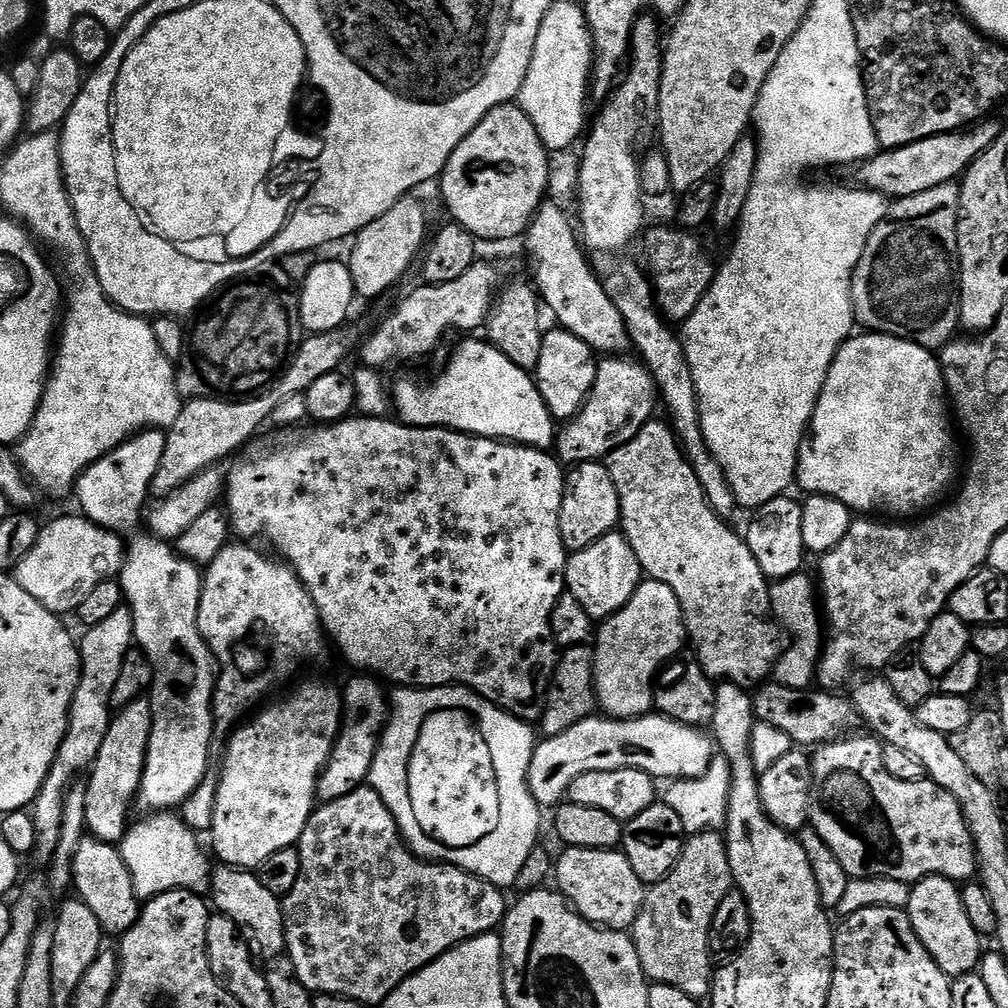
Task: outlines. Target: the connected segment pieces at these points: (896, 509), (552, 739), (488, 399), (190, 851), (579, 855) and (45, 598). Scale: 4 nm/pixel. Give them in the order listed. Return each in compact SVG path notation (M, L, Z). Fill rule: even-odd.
M868 332L863 335L853 335L836 351L834 362L826 374L826 382L820 391L812 420L808 424L807 433L800 444L800 453L796 459L795 483L801 484L806 490L805 493L834 498L845 504L847 508L851 508L856 514L885 512L888 515L885 517L888 518L912 518L915 512L923 513L931 509L937 503L935 500L947 490L948 483L956 476L956 436L952 433L953 421L950 419L950 400L944 386L944 369L940 367L939 359L929 349L918 346L914 342L897 336L886 336L882 332Z
M593 714L570 726L570 730L541 739L535 745L526 764L528 789L533 801L547 810L567 797L568 787L582 774L633 768L664 782L694 780L710 767L713 759L714 740L707 731L691 728L668 716L649 714L633 720L613 720Z
M487 339L468 340L456 348L448 369L437 378L436 384L419 384L416 380L400 380L392 388L390 400L394 412L409 428L451 428L454 432L466 432L469 436L487 436L522 444L530 448L548 450L554 444L554 421L542 394L536 388L536 381L525 369L519 368L506 354L498 351Z
M156 810L141 824L134 824L123 833L118 847L126 870L130 870L137 900L147 902L163 892L209 887L214 871L213 865L208 865L209 853L206 848L204 853L201 837L179 814L172 810Z
M565 847L564 853L554 864L554 881L555 887L561 896L576 909L576 913L587 920L588 923L597 925L602 928L613 930L628 930L636 923L638 914L644 905L646 895L646 886L634 874L634 866L624 857L623 851L609 850L607 848L570 848Z
M82 514L75 515L60 516L49 524L45 523L38 534L38 542L34 542L34 550L26 554L22 565L22 583L26 594L30 594L30 598L34 598L46 610L57 614L75 613L82 598L86 598L86 594L90 594L96 584L119 577L124 567L125 541L117 533L98 527L93 520L88 520Z

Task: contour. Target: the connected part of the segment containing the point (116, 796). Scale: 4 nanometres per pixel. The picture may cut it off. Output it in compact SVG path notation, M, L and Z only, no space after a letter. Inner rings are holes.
M141 698L130 702L113 715L112 725L108 727L106 738L102 738L102 750L98 752L96 763L90 769L90 775L87 777L89 780L86 780L87 827L91 831L93 828L96 831L93 833L105 842L115 841L129 823L128 811L132 808L132 800L134 804L137 799L140 783L144 777L144 763L148 757L151 733L152 701L148 698Z

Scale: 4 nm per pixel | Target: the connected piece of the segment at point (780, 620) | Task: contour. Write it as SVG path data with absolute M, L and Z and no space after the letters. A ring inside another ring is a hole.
M805 574L787 576L785 580L777 580L770 588L770 611L775 623L788 631L788 644L781 651L776 661L774 676L786 687L807 689L816 679L816 665L822 655L822 636L820 626L814 620L814 580Z

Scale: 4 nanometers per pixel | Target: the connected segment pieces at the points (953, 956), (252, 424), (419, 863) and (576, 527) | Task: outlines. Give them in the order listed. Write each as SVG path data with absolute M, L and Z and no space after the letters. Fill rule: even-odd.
M926 876L917 880L911 885L906 911L914 926L914 934L918 934L922 946L926 946L944 973L955 978L977 971L982 955L982 937L978 930L974 930L970 918L966 918L957 881L947 880L945 876Z
M313 332L305 335L300 349L287 361L286 367L272 381L270 390L261 391L251 398L199 398L188 400L178 414L172 427L166 432L166 450L162 454L162 466L152 479L151 495L156 498L168 496L178 490L193 476L209 471L223 456L236 452L260 427L269 423L272 412L284 399L291 395L307 392L318 378L337 371L340 363L348 356L348 351L356 344L352 332Z
M361 786L355 788L350 794L346 794L337 800L321 803L313 811L308 820L308 825L302 830L300 842L300 861L302 870L298 874L298 882L294 882L294 890L290 890L288 896L283 897L284 910L284 943L286 955L294 962L298 982L306 986L306 990L313 994L325 996L342 996L345 1000L356 1000L362 1006L368 1004L383 1005L387 996L399 988L400 983L408 979L416 972L421 972L427 964L434 962L442 954L446 954L458 944L465 944L467 940L473 940L487 932L496 932L504 923L506 915L505 893L489 880L481 876L475 876L473 872L467 872L465 868L455 868L453 864L441 864L429 862L411 851L400 835L400 827L392 817L392 811L384 805L384 800L375 788Z
M603 463L577 464L567 473L560 511L562 542L569 553L582 550L613 531L620 522L618 490Z

